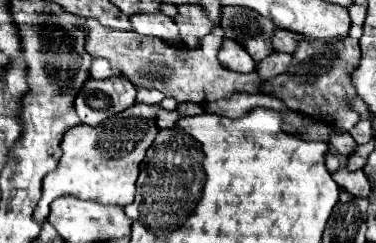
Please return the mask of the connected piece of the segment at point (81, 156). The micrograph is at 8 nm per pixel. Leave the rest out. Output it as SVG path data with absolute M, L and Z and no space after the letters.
M135 104L121 114L107 118L99 126L79 124L67 130L61 142L63 156L59 166L43 178L43 196L35 208L35 220L43 224L49 218L51 202L59 196L77 196L81 200L93 200L99 204L131 204L135 198L139 164L159 132L159 128L155 128L155 114L159 110L161 106Z

